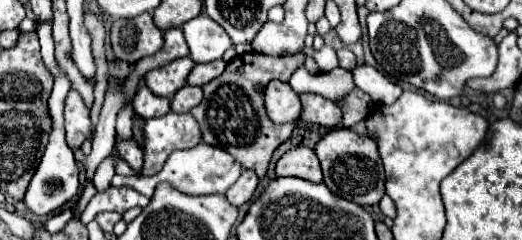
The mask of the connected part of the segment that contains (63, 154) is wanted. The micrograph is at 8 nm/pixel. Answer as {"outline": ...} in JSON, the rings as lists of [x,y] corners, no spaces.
{"outline":[[[42,21],[38,23],[36,27],[36,33],[40,37],[40,45],[42,45],[42,59],[48,67],[48,71],[54,75],[54,91],[48,100],[48,110],[53,122],[52,133],[50,133],[50,141],[46,145],[46,151],[44,151],[44,157],[30,181],[30,187],[26,191],[26,197],[24,197],[24,203],[26,207],[36,213],[36,215],[48,215],[56,209],[60,209],[64,203],[68,203],[76,191],[78,191],[78,165],[74,161],[74,153],[72,149],[66,145],[66,137],[64,137],[64,101],[66,101],[66,95],[70,91],[70,83],[68,79],[64,79],[64,73],[60,71],[56,59],[54,59],[54,43],[52,43],[52,23],[48,21]]]}

